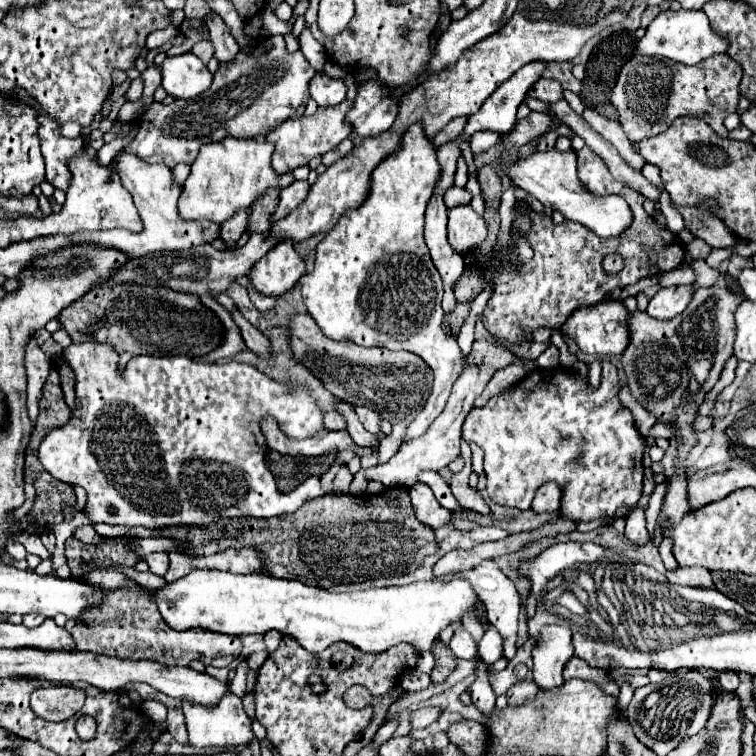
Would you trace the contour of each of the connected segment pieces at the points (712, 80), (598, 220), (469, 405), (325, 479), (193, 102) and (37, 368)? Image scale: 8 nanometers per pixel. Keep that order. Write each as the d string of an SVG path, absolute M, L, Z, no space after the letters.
M636 54L620 68L616 86L612 88L612 104L618 110L626 136L634 144L662 134L678 116L702 118L720 138L728 138L724 118L738 106L740 80L742 68L728 54L710 56L696 66Z
M574 150L536 152L530 158L508 166L506 174L516 182L516 186L532 194L534 198L538 198L546 208L550 206L552 210L560 212L566 220L586 226L600 238L618 236L632 226L632 210L630 206L626 206L626 200L622 196L616 196L616 194L598 196L598 194L590 194L590 190L582 186L576 174L576 152Z
M478 340L474 342L472 346L472 352L470 352L470 362L472 366L468 366L462 376L454 382L454 388L452 388L452 394L446 402L446 408L444 412L434 420L434 424L426 430L426 434L422 434L420 438L400 446L400 450L386 462L386 464L378 464L378 466L372 466L368 470L360 470L354 480L351 481L349 487L349 493L354 496L364 494L364 488L366 488L366 480L378 480L378 482L384 482L388 488L410 488L418 482L418 476L424 472L424 470L442 470L446 468L458 454L460 454L460 438L462 438L462 422L466 420L466 414L474 408L474 400L482 394L486 382L490 380L490 376L508 366L510 362L514 362L514 358L518 358L516 354L512 354L510 350L506 348L496 348L494 344L486 342L486 340Z
M334 463L330 469L320 477L320 485L324 495L332 492L333 480L342 465L342 463Z
M284 36L260 38L256 40L256 54L240 52L234 62L220 64L206 94L190 100L174 100L172 104L152 102L150 108L134 120L136 136L122 152L136 154L150 164L162 162L174 168L176 164L192 164L202 144L220 142L226 136L264 136L284 120L304 114L310 98L308 82L314 74L300 50L294 54L286 50Z
M32 334L28 346L26 346L26 374L28 374L28 414L30 420L38 420L38 400L42 384L48 376L51 360L38 346L36 336Z

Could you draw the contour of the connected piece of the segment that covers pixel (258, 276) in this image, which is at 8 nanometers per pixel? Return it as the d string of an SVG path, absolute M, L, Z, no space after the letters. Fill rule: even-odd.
M290 240L276 244L250 270L250 282L262 296L282 296L294 288L304 274L304 260L294 252Z

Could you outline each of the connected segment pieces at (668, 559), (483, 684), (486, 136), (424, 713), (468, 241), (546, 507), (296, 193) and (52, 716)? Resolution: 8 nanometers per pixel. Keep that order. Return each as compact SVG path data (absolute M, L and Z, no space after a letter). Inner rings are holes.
M662 540L662 544L660 544L660 556L662 556L662 562L664 562L664 566L668 570L674 570L678 566L678 562L676 562L676 558L672 554L672 546L674 544L670 540Z
M484 662L476 668L476 680L474 680L474 684L472 684L466 692L472 696L472 702L474 702L474 706L476 706L480 712L484 712L486 716L492 714L496 696L494 696L490 684L488 684L488 678L486 678L486 664L484 664Z
M478 132L472 136L470 140L470 148L472 148L472 154L474 156L480 156L482 152L486 152L490 146L494 146L498 142L498 134L492 134L492 132Z
M418 708L410 714L410 726L414 730L422 730L422 728L430 726L432 722L436 722L438 716L440 716L438 708Z
M456 206L448 212L448 242L458 254L480 248L486 238L486 220L470 206Z
M546 482L536 490L532 510L534 512L550 512L556 514L560 510L560 500L562 500L562 490L556 482Z
M292 182L290 186L286 186L282 192L280 192L280 202L278 202L278 210L272 218L272 222L284 218L286 214L290 214L298 204L302 204L306 200L306 194L310 190L310 184L308 182Z
M42 688L32 694L32 710L50 722L68 720L80 712L84 704L84 690L78 688Z

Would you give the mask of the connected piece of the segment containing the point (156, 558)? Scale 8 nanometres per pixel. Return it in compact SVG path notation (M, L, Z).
M154 552L154 554L148 554L144 560L148 562L150 572L160 574L160 576L166 574L166 570L168 570L168 554L166 554L166 552Z

